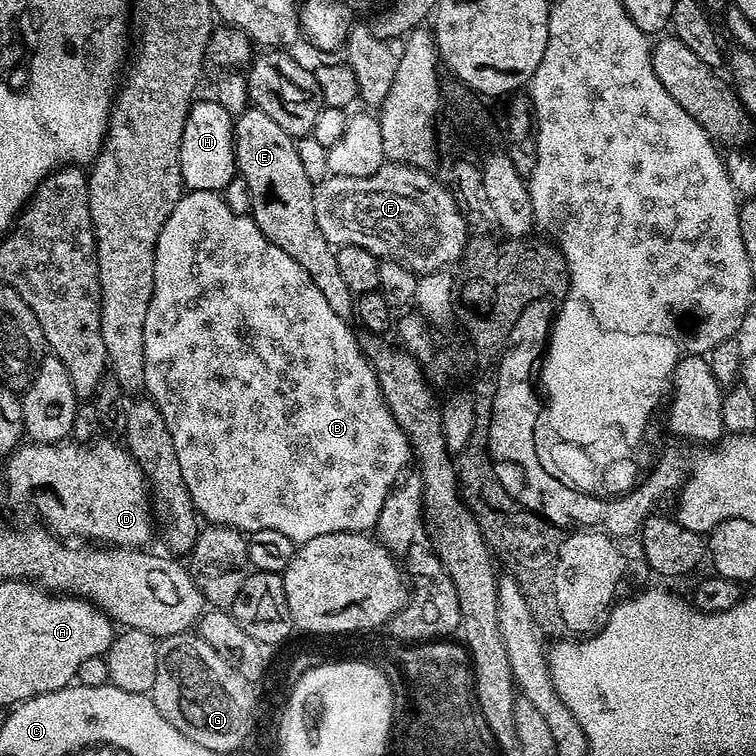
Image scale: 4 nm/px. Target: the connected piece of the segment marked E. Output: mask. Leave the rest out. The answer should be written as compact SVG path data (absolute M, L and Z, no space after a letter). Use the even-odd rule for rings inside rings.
M255 106L245 108L235 117L234 131L236 133L236 171L246 180L246 186L249 187L248 206L252 221L256 223L258 230L262 230L262 234L266 234L270 242L274 242L274 246L278 246L278 250L290 254L290 258L294 258L294 262L298 262L302 270L310 274L314 286L322 290L322 298L326 298L326 303L330 306L330 310L334 310L334 314L345 318L351 317L354 312L354 294L350 286L346 286L346 281L342 279L342 274L338 270L336 248L326 238L326 234L318 230L318 218L314 218L316 190L310 178L306 178L304 167L298 158L296 140L290 134L286 134L286 130L282 130L282 126L274 122L274 118L262 114L262 110L258 110Z

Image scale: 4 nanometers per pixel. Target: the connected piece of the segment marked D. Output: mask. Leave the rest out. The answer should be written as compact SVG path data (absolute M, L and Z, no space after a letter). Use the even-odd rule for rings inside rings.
M97 438L87 444L77 444L75 442L61 442L59 444L37 444L35 442L25 443L7 457L8 465L4 468L4 480L8 483L8 496L12 500L29 500L36 507L38 515L44 519L43 527L47 531L60 538L72 538L68 536L81 536L81 541L95 542L100 546L115 546L117 548L138 548L143 549L152 540L152 528L154 529L154 517L152 514L152 501L150 499L150 485L144 471L138 466L138 462L131 452L124 447L123 443L112 440Z

